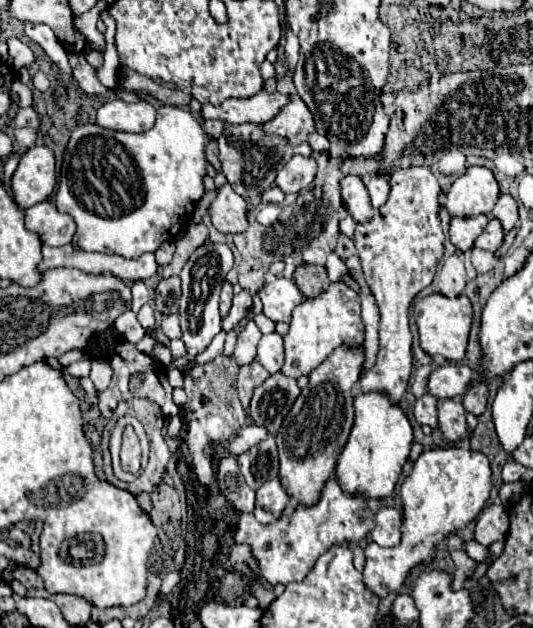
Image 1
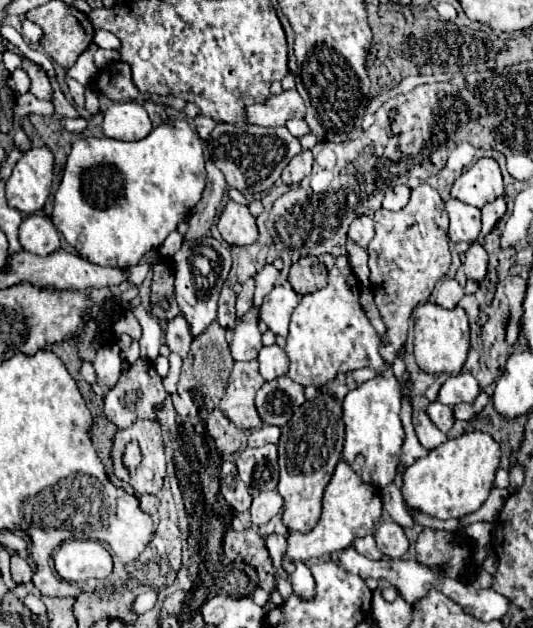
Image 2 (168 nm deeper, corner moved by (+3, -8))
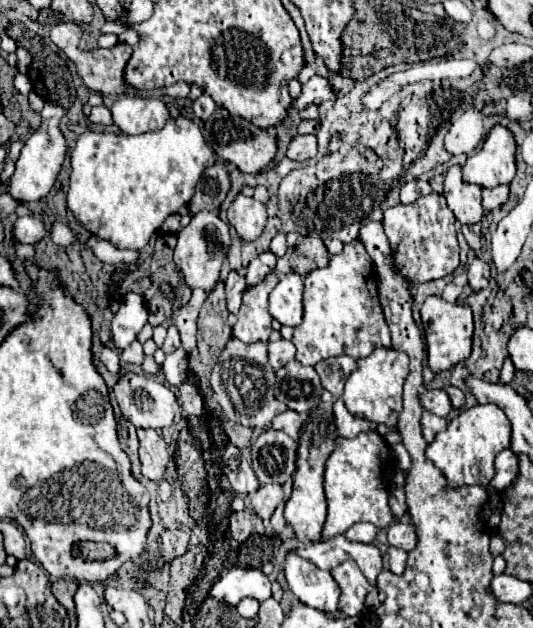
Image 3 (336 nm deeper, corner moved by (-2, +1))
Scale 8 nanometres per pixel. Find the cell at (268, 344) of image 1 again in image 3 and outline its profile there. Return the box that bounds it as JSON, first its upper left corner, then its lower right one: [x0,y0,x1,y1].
[268,339,296,369]

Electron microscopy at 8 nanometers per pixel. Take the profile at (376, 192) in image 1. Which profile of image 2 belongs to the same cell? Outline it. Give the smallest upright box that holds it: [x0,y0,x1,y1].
[383,186,409,210]

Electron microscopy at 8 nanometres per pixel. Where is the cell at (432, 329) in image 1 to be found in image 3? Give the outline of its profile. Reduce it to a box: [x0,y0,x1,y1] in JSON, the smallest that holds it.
[420,297,474,373]

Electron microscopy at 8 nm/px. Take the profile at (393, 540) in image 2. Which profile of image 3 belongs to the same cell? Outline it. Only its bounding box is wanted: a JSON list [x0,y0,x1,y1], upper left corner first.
[388,521,416,553]

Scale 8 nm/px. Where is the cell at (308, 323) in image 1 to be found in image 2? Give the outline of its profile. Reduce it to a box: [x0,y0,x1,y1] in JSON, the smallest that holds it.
[285,256,389,388]

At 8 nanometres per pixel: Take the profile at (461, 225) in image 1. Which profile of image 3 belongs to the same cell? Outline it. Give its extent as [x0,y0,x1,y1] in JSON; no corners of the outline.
[444,165,484,225]

